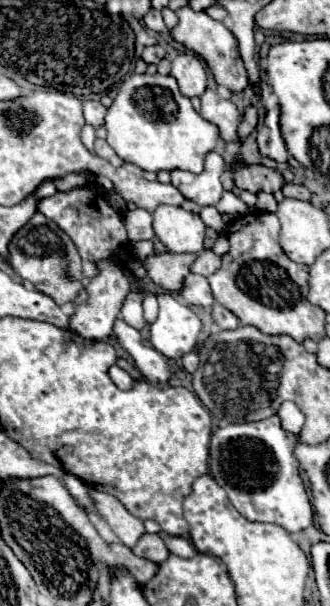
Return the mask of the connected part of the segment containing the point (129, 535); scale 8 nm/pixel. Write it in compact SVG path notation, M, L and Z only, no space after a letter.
M89 490L89 496L95 504L97 514L109 524L113 534L129 548L137 544L141 534L145 534L143 522L137 520L133 514L127 512L127 508L111 494L99 492L99 490Z

